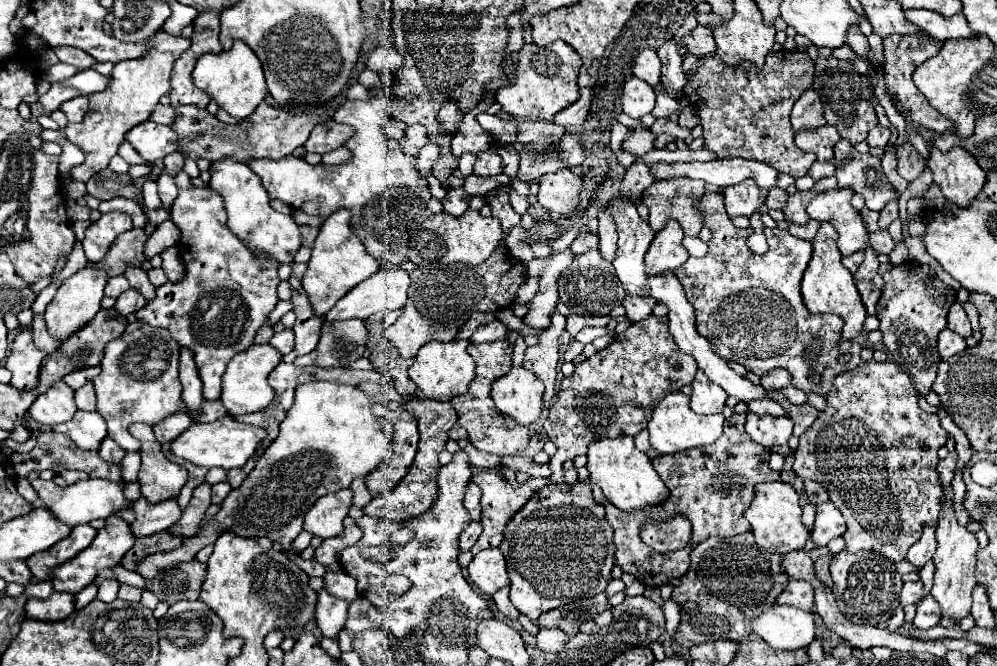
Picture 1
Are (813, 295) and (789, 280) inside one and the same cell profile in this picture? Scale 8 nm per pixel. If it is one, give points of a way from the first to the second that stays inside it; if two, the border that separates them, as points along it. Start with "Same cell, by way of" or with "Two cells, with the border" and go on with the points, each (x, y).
Two cells, with the border (811, 240), (813, 253), (801, 282), (804, 305), (810, 313), (833, 313), (843, 317), (844, 328), (842, 329), (842, 337), (845, 340), (854, 340)

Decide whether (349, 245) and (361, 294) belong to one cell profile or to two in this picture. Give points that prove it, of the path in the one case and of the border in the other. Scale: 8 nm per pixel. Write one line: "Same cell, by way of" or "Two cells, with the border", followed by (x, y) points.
Two cells, with the border (324, 318), (326, 313), (331, 311), (334, 305), (348, 291), (351, 291), (357, 284), (362, 283), (364, 279), (374, 275), (381, 266)

